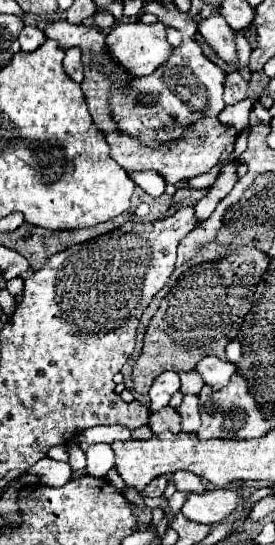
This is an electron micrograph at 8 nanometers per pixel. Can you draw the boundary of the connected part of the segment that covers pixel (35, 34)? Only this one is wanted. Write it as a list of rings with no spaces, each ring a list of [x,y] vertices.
[[[24,27],[18,41],[22,45],[22,51],[34,51],[42,43],[46,43],[46,35],[38,27]]]

